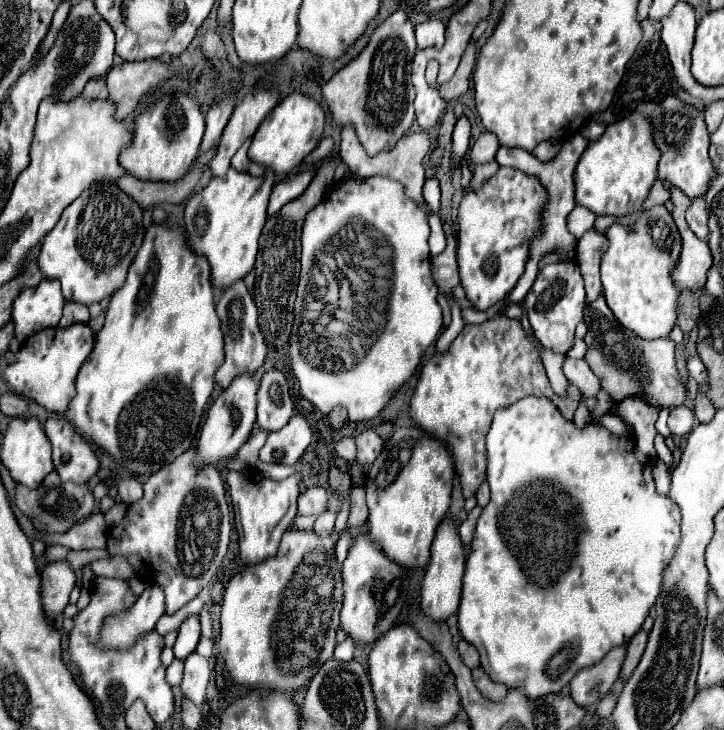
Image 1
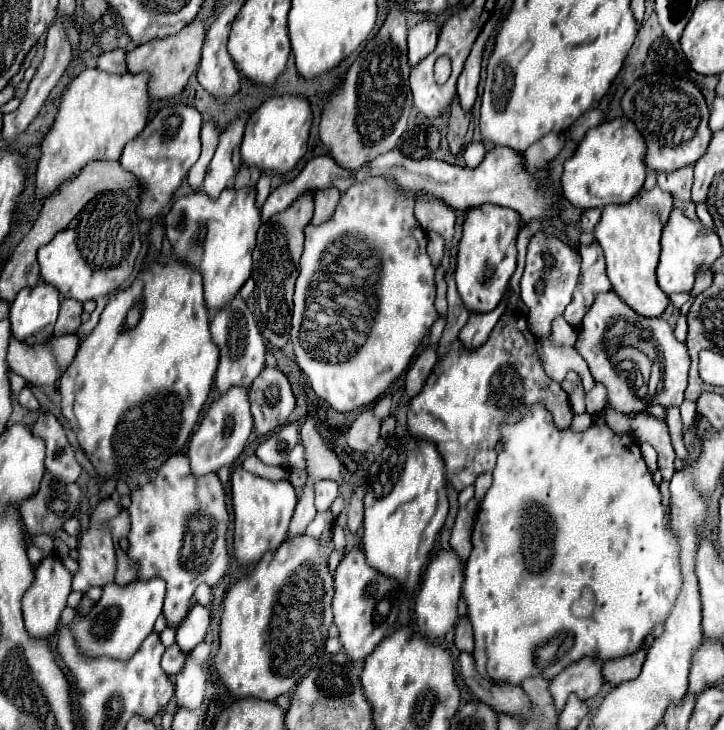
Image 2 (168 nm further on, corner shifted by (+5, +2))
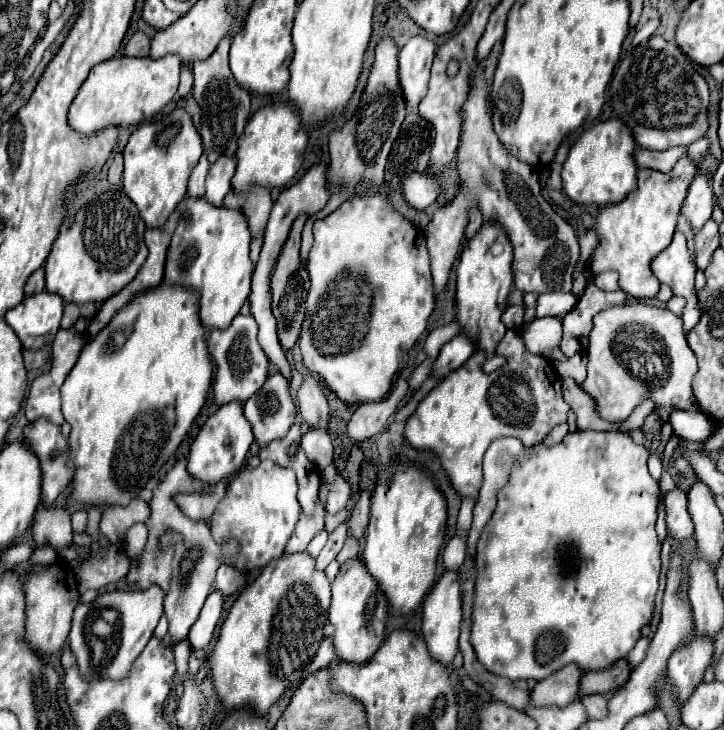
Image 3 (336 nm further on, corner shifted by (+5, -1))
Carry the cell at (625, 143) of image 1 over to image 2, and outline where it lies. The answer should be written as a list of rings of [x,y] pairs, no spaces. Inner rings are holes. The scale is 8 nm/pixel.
[[[628,118],[608,120],[596,128],[590,128],[584,140],[578,144],[574,156],[564,164],[564,198],[582,210],[604,208],[608,204],[628,204],[642,190],[646,178],[644,150],[646,142],[636,126],[628,122]]]

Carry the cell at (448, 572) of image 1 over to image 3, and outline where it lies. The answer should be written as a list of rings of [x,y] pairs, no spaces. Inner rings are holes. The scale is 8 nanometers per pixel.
[[[446,571],[432,591],[424,599],[424,617],[422,617],[422,635],[428,645],[432,659],[440,661],[442,665],[450,665],[454,655],[458,653],[458,635],[460,635],[460,621],[462,621],[462,589],[456,571]]]

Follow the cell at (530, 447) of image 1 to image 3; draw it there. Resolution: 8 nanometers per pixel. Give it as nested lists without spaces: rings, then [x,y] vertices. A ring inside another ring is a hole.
[[[574,431],[568,433],[560,443],[546,447],[534,445],[528,449],[528,459],[512,467],[510,479],[498,493],[498,505],[494,515],[484,527],[478,541],[476,555],[476,593],[472,607],[472,635],[470,643],[476,649],[478,661],[494,675],[516,679],[544,679],[568,663],[578,665],[582,671],[600,671],[624,659],[634,643],[640,639],[640,629],[652,621],[654,597],[660,581],[660,543],[654,531],[656,509],[658,509],[658,481],[648,473],[646,461],[650,451],[644,445],[632,441],[628,433],[622,431]]]

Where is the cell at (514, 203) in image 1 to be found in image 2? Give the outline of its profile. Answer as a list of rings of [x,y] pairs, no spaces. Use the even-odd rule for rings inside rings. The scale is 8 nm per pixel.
[[[490,204],[484,206],[466,210],[460,240],[460,258],[454,272],[460,298],[470,312],[494,310],[508,288],[510,276],[516,270],[516,236],[520,232],[520,216],[510,210],[508,218],[506,208],[494,210]]]

